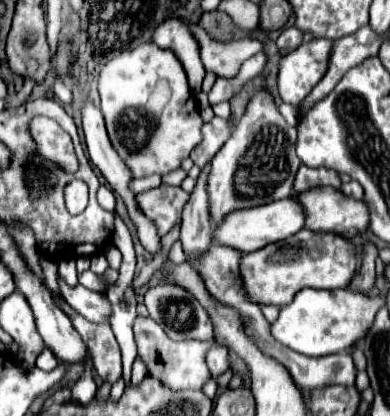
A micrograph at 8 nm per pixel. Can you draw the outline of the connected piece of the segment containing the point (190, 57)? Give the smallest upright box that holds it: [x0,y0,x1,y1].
[154,19,206,93]

